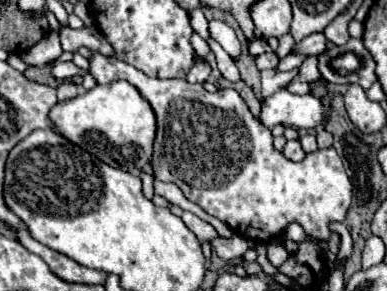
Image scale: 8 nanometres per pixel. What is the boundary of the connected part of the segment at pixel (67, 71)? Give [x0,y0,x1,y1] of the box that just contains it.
[53,62,85,80]

